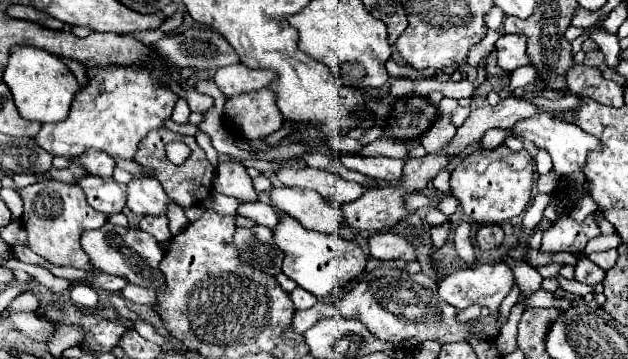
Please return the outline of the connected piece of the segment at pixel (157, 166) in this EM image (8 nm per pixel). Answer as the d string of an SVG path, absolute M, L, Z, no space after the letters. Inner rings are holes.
M162 126L162 128L156 128L154 132L150 132L150 136L146 136L146 140L142 140L142 144L138 146L138 156L134 156L134 160L136 160L140 166L146 168L146 172L148 172L146 176L156 178L156 180L164 186L166 194L168 194L178 206L182 206L182 210L188 210L190 206L202 204L206 198L210 198L210 192L212 192L212 190L206 190L206 188L212 188L214 166L208 162L204 150L196 144L194 136L174 134L172 130L168 130L168 128L164 128L164 126ZM172 140L180 140L180 142L184 142L184 144L188 144L188 146L192 148L192 156L190 156L184 164L180 164L180 166L174 166L172 162L168 162L168 158L166 158L166 154L164 154L164 146L166 146L168 142L172 142Z

